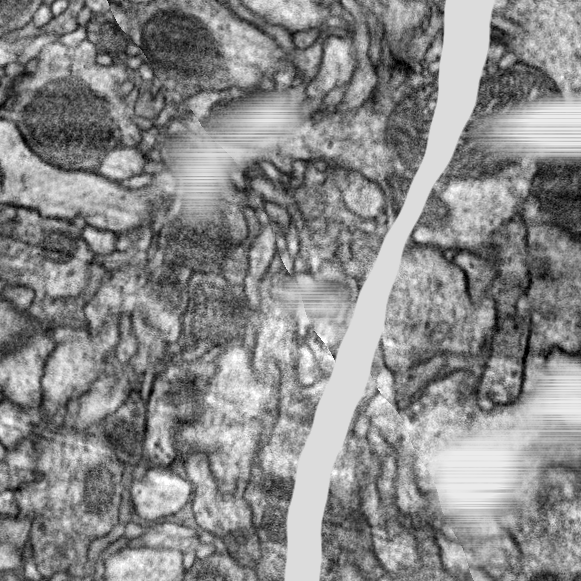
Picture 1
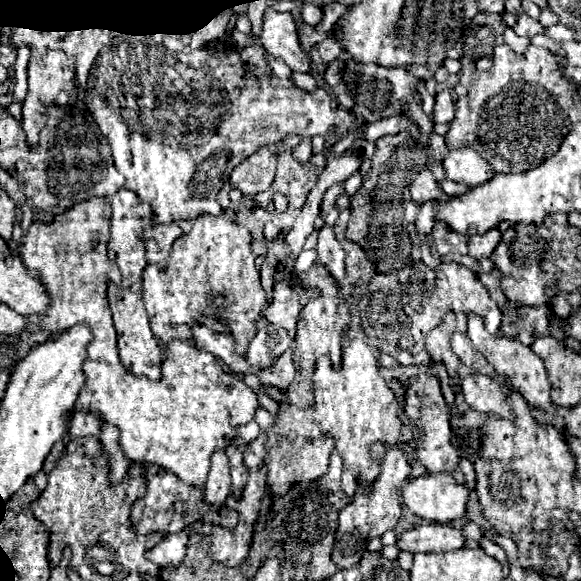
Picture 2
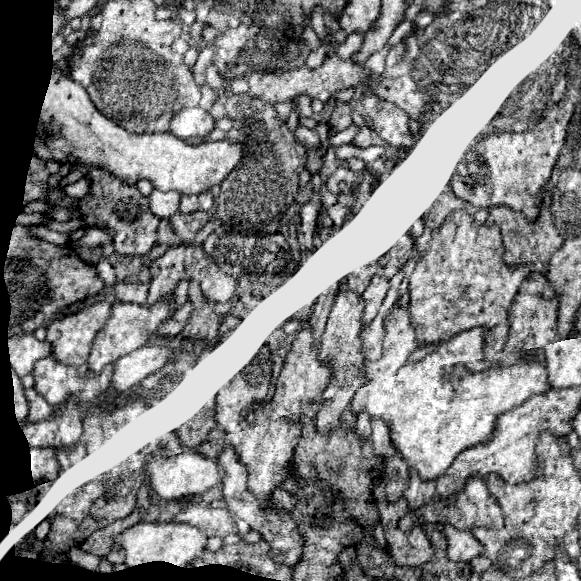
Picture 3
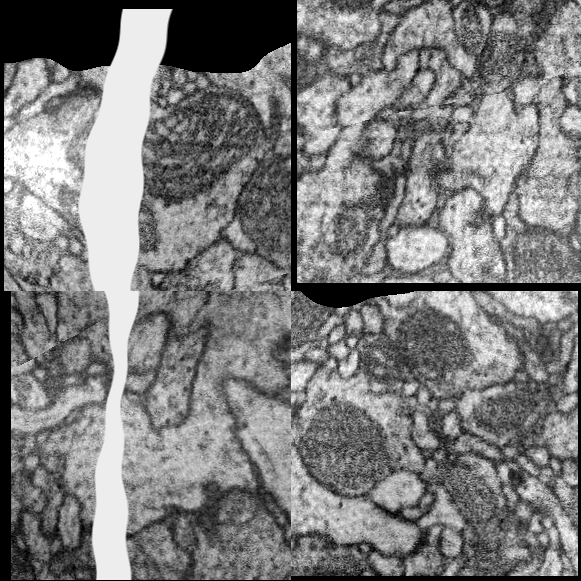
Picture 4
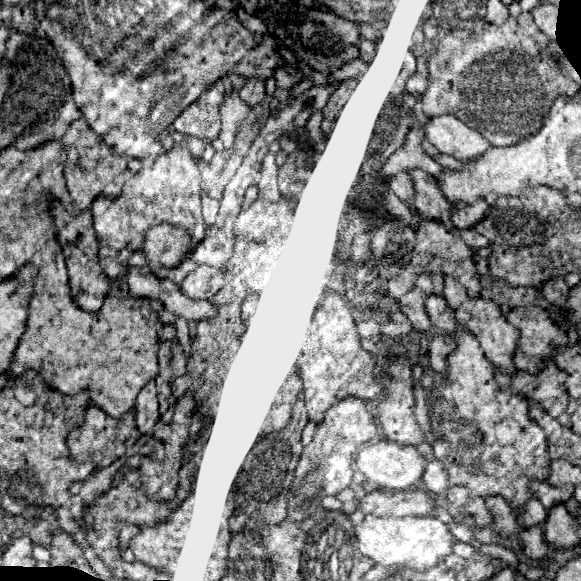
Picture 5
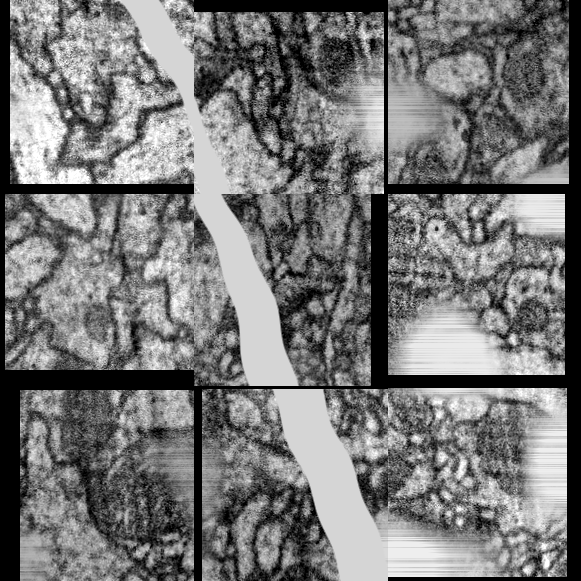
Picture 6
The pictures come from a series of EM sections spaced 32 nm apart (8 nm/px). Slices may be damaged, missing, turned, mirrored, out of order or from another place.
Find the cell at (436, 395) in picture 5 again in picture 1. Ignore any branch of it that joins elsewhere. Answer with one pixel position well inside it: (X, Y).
(80, 482)

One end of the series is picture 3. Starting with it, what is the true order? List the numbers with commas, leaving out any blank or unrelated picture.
3, 6, 1, 2, 4, 5

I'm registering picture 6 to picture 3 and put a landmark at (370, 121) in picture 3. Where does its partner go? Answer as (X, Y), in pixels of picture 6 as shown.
(264, 418)

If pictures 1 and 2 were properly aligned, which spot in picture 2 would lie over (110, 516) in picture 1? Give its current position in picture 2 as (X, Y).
(494, 516)

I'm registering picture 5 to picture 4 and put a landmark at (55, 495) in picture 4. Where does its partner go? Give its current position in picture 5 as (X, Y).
(163, 387)

